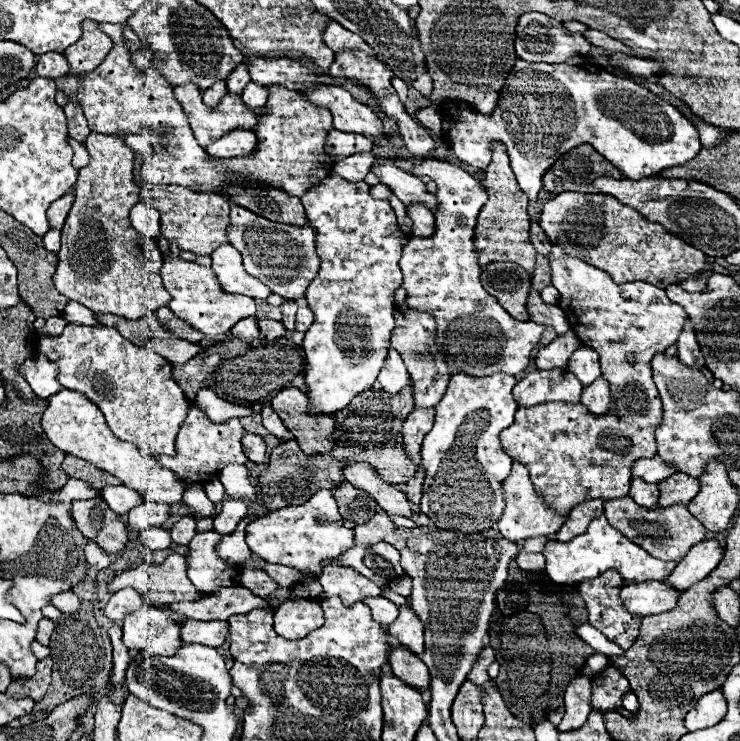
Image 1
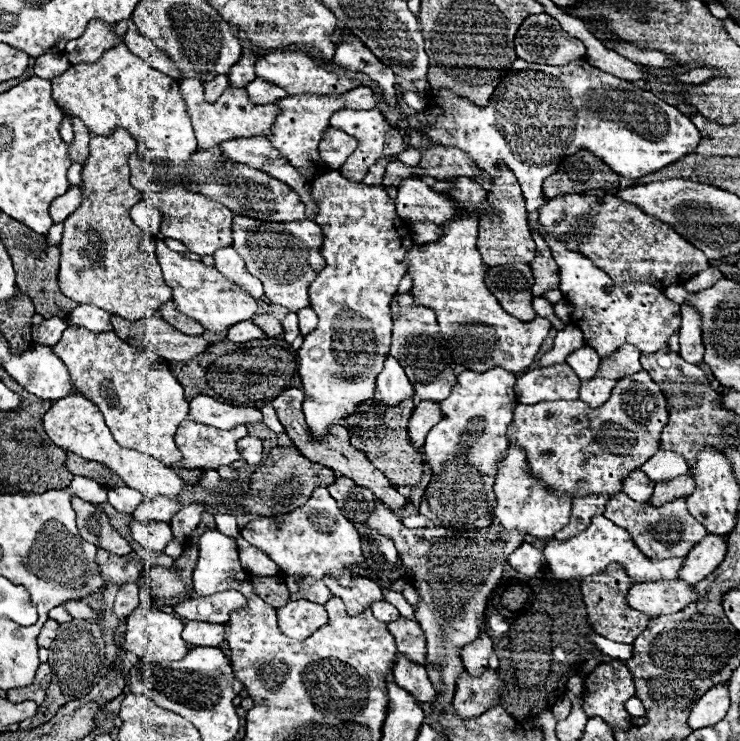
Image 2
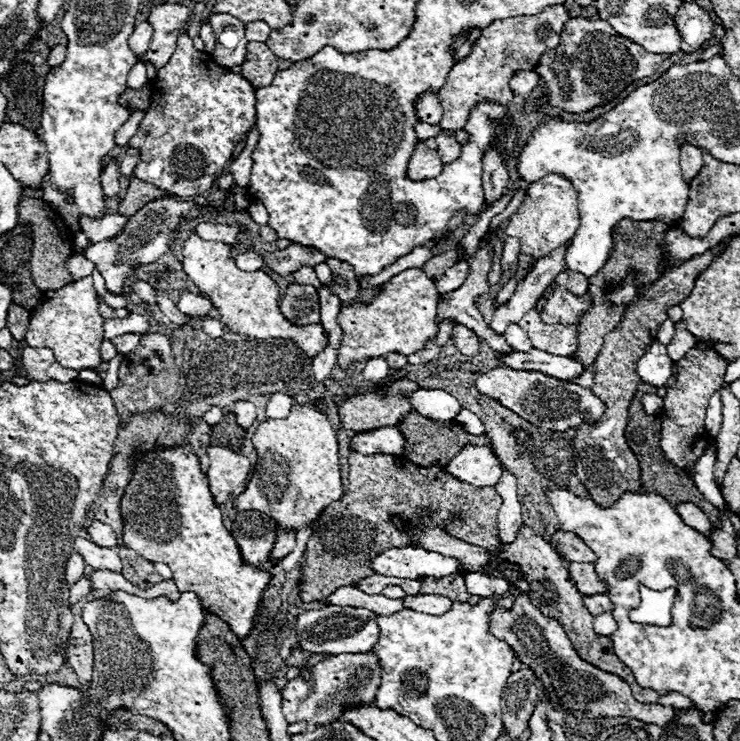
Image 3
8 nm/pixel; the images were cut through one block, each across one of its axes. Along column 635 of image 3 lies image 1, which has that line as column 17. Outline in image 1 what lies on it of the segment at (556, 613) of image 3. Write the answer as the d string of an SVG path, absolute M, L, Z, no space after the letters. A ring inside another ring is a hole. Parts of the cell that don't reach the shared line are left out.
M52 656L38 660L36 664L36 674L30 678L18 678L14 682L10 682L8 692L12 696L30 696L32 700L42 700L42 696L46 694L46 688L50 686L50 672L52 672Z

